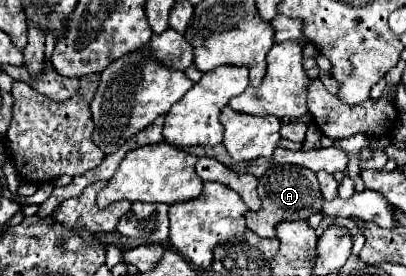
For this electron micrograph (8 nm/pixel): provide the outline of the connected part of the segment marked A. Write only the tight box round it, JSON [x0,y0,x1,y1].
[245,165,323,239]

